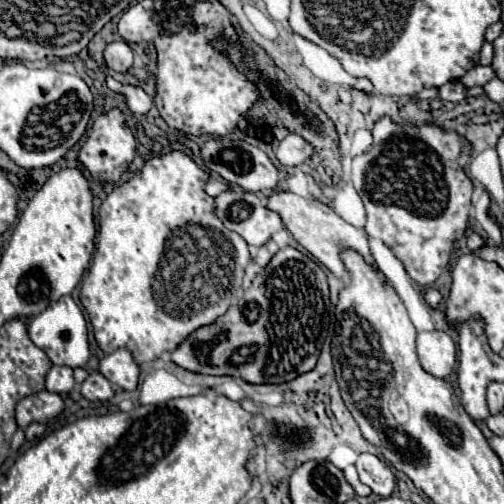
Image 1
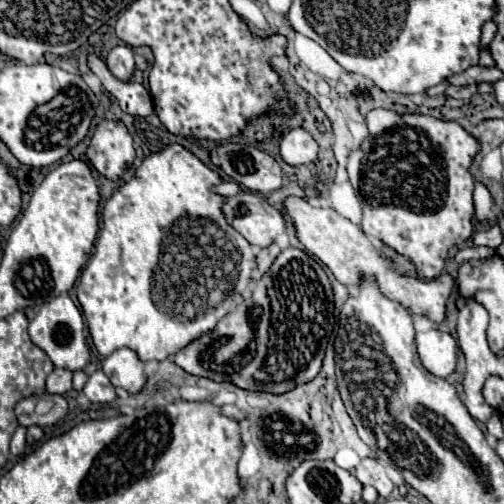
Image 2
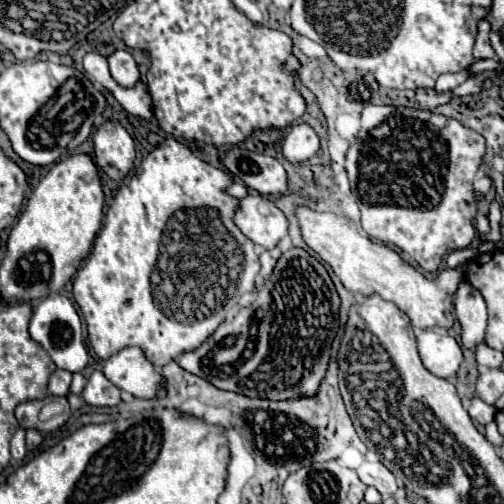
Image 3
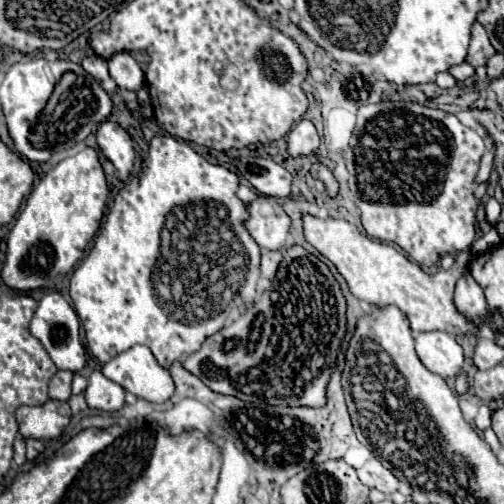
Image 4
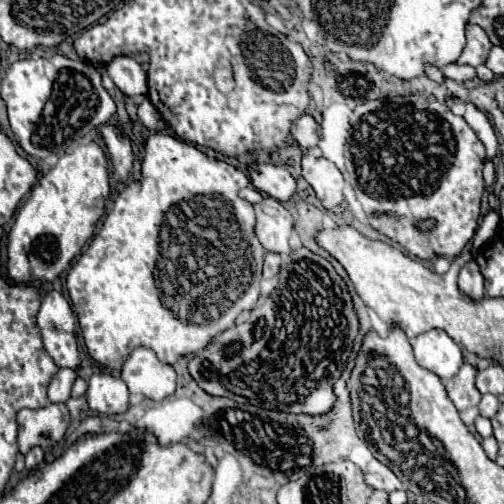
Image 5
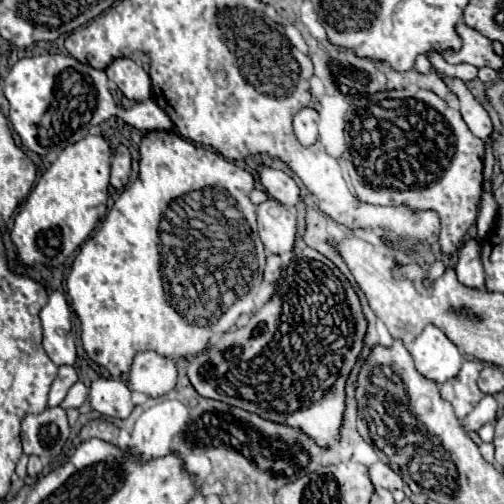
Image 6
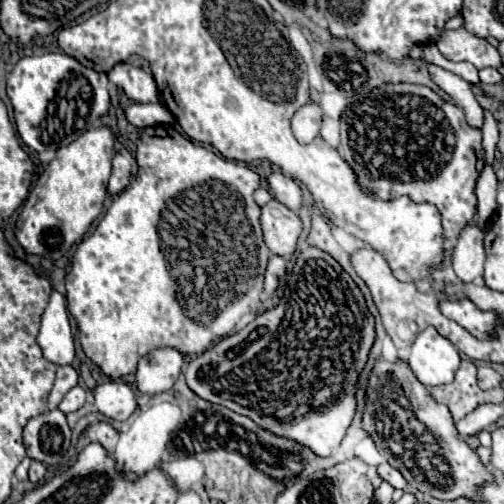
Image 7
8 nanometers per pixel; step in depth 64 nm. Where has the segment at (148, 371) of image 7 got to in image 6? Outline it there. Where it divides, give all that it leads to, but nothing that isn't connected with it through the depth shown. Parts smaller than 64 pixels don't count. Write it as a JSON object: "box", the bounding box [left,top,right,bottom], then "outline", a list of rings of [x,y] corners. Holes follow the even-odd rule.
{"box":[126,350,178,398],"outline":[[[146,350],[134,356],[126,384],[130,390],[160,398],[174,390],[176,376],[178,372],[174,360],[162,358],[156,352]]]}

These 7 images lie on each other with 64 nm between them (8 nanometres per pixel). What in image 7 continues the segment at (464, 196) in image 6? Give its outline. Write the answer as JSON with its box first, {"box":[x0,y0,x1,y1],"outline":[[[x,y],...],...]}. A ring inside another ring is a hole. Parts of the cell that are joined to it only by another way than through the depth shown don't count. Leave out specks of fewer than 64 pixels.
{"box":[340,84,484,240],"outline":[[[384,84],[380,88],[374,88],[368,96],[352,96],[348,100],[348,106],[342,114],[342,142],[340,142],[340,156],[348,162],[348,166],[354,170],[358,186],[364,188],[370,196],[378,198],[378,200],[392,200],[392,198],[400,198],[400,196],[408,196],[412,202],[428,202],[434,204],[440,214],[442,214],[442,228],[444,228],[444,238],[446,240],[456,240],[460,236],[460,232],[464,230],[464,226],[468,226],[474,220],[476,214],[476,180],[484,168],[484,148],[482,148],[482,132],[476,132],[474,128],[468,126],[468,122],[464,120],[464,112],[460,112],[458,106],[448,106],[448,100],[444,100],[438,94],[426,94],[422,92],[422,88],[410,88],[408,84]]]}

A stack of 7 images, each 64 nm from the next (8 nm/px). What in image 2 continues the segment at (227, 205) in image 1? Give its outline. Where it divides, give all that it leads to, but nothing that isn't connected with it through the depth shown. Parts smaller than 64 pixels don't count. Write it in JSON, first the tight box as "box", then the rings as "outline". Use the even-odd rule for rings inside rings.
{"box":[222,190,286,246],"outline":[[[248,190],[228,196],[222,204],[222,212],[226,222],[254,246],[270,246],[286,228],[282,214],[270,206],[264,196]]]}

